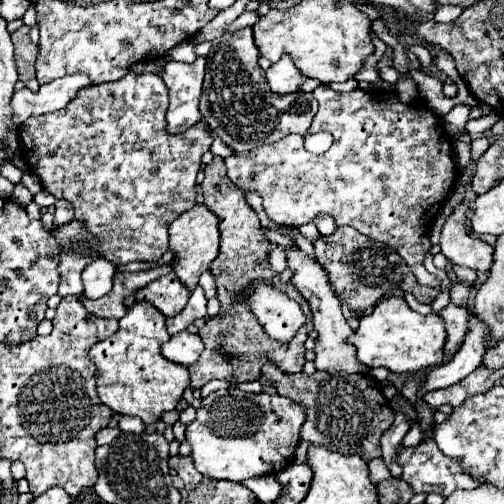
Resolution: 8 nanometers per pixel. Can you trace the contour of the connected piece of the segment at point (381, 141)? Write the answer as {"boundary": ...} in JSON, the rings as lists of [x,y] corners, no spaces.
{"boundary":[[[321,84],[313,90],[313,96],[319,100],[319,110],[313,118],[313,124],[309,126],[309,132],[331,132],[331,148],[325,154],[311,154],[303,148],[301,134],[289,134],[275,144],[225,158],[229,180],[243,190],[257,190],[263,198],[267,216],[275,224],[299,228],[311,222],[317,214],[331,214],[337,226],[353,226],[361,234],[395,248],[395,252],[415,274],[417,282],[423,282],[425,286],[437,286],[439,278],[429,274],[423,266],[425,252],[431,248],[427,230],[441,204],[445,204],[449,198],[449,192],[453,190],[459,176],[453,160],[453,148],[443,130],[441,118],[431,110],[419,110],[415,106],[401,104],[395,92],[369,92],[361,88],[353,92],[333,92]]]}

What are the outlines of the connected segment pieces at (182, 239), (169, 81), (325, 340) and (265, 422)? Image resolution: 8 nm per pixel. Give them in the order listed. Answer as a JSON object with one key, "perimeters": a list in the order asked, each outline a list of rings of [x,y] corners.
{"perimeters":[[[[195,204],[169,226],[169,246],[177,260],[175,274],[189,290],[193,290],[193,286],[197,286],[199,274],[205,272],[219,254],[219,218],[205,204]]],[[[197,58],[191,64],[167,62],[163,80],[169,90],[167,130],[171,134],[185,132],[189,126],[201,120],[199,96],[203,86],[205,58]]],[[[287,246],[285,248],[285,256],[287,256],[287,266],[293,270],[291,284],[309,302],[311,314],[313,314],[313,324],[315,324],[315,330],[319,334],[317,340],[315,340],[315,354],[317,354],[315,356],[315,366],[317,366],[317,370],[325,370],[325,372],[347,372],[347,374],[367,372],[367,366],[361,366],[357,362],[353,344],[347,342],[347,338],[353,334],[353,330],[347,324],[347,320],[343,318],[343,314],[341,314],[341,302],[333,294],[333,288],[329,286],[325,270],[313,258],[309,258],[301,248],[297,248],[297,246]]],[[[229,388],[227,394],[221,394],[221,392],[211,392],[207,398],[201,398],[201,406],[197,408],[197,418],[187,424],[187,430],[185,430],[185,442],[191,446],[191,458],[193,458],[193,464],[197,468],[197,472],[201,472],[203,476],[207,478],[215,478],[215,480],[231,480],[231,482],[243,482],[247,478],[257,478],[257,476],[263,476],[263,474],[277,474],[281,472],[285,466],[289,466],[289,462],[293,462],[295,458],[295,448],[299,444],[299,430],[305,422],[305,412],[301,410],[299,404],[295,404],[293,400],[285,398],[285,396],[279,396],[279,394],[265,394],[265,392],[259,392],[259,394],[251,394],[251,392],[243,392],[243,390],[237,390],[237,388]]]]}

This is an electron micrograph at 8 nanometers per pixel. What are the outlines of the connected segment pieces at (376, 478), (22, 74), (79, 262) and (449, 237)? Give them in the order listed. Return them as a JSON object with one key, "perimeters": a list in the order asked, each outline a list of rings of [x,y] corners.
{"perimeters":[[[[373,458],[373,460],[369,460],[369,462],[367,462],[367,466],[369,466],[369,480],[371,480],[373,484],[377,484],[377,482],[381,482],[381,480],[391,478],[389,468],[385,466],[383,458]]],[[[23,26],[21,30],[11,34],[11,40],[15,44],[15,62],[19,80],[33,92],[39,90],[39,82],[35,78],[35,60],[39,54],[39,48],[29,40],[29,28]]],[[[71,220],[65,226],[57,226],[55,230],[51,230],[51,234],[61,248],[59,296],[69,296],[69,294],[81,296],[83,268],[89,262],[103,258],[103,254],[99,252],[99,240],[79,220]]],[[[470,184],[465,186],[465,190],[466,196],[463,202],[453,208],[451,216],[443,224],[439,246],[441,252],[447,256],[447,260],[451,260],[453,264],[485,272],[491,268],[493,262],[493,246],[467,232],[465,228],[467,208],[472,207],[478,195]]]]}

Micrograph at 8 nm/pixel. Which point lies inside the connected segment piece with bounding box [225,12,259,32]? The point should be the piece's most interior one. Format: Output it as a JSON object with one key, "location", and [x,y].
{"location":[249,18]}

